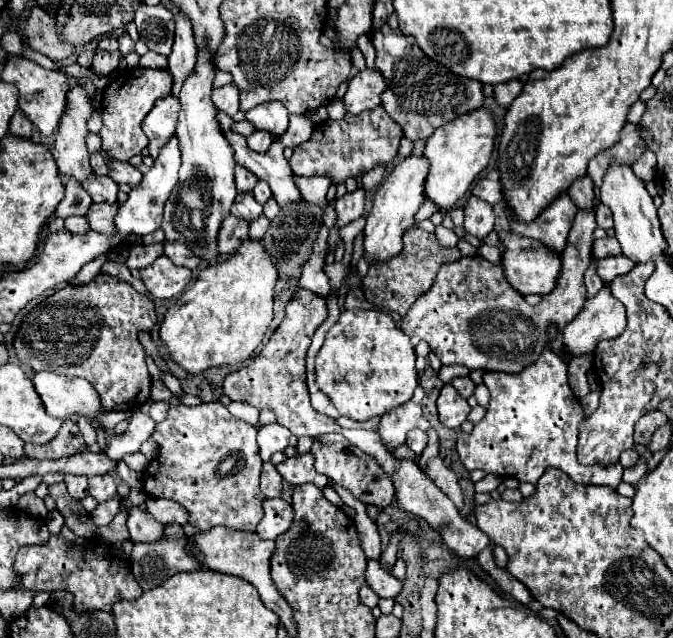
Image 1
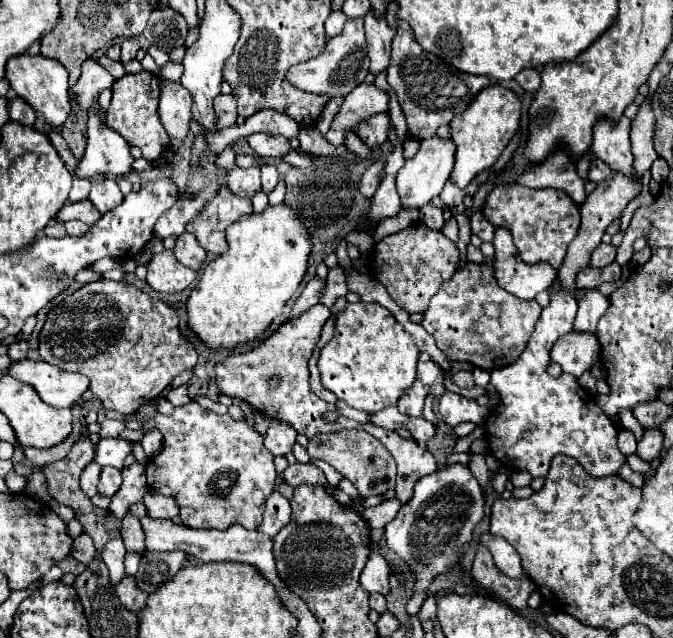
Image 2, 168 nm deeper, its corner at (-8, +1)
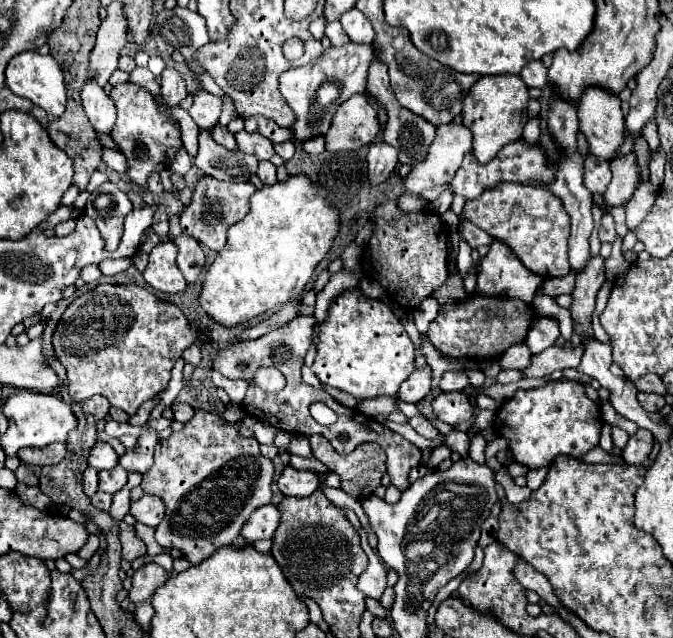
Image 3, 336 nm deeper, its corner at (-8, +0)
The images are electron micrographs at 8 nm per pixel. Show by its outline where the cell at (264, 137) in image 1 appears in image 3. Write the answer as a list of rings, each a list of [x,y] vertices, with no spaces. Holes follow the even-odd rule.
[[[239,131],[239,133],[235,133],[235,139],[237,139],[237,145],[239,145],[241,151],[245,151],[249,155],[255,155],[259,161],[261,159],[271,159],[275,155],[273,143],[259,133]]]

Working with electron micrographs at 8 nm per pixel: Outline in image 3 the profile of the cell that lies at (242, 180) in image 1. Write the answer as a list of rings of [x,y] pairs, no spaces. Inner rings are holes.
[[[215,125],[215,129],[213,129],[213,139],[215,139],[215,143],[223,145],[225,149],[237,149],[237,143],[235,143],[233,133],[229,133],[229,131],[227,131],[225,127],[221,127],[221,125]]]

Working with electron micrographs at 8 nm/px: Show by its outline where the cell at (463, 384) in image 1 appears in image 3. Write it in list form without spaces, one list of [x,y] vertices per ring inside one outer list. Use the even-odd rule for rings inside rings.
[[[447,371],[447,373],[443,373],[443,377],[441,377],[439,389],[445,391],[445,393],[449,393],[449,391],[461,391],[461,389],[467,387],[467,385],[469,385],[467,373],[463,373],[463,371]]]

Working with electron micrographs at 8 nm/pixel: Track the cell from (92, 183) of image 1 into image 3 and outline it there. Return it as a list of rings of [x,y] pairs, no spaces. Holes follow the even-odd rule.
[[[111,181],[103,183],[89,195],[85,215],[89,215],[97,223],[109,251],[117,249],[119,235],[123,231],[123,219],[131,209],[133,205],[127,193],[123,193]]]

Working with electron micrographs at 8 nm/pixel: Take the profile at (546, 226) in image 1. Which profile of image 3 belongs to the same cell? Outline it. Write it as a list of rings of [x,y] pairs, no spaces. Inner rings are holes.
[[[499,183],[491,191],[485,191],[479,199],[467,201],[463,213],[471,223],[487,231],[491,237],[507,243],[529,271],[545,279],[567,275],[569,215],[561,199],[549,189],[543,189],[541,185]]]

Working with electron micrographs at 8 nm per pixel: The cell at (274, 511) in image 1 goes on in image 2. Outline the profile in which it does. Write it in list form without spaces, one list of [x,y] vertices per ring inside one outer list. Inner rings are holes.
[[[273,492],[267,498],[267,506],[263,512],[263,522],[259,524],[259,532],[273,538],[283,526],[287,526],[289,520],[291,520],[289,500],[285,496],[281,496],[279,492]]]

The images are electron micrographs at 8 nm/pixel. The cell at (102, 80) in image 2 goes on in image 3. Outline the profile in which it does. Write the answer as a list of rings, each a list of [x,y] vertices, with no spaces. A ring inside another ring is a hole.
[[[111,3],[111,7],[107,7],[107,19],[103,19],[97,31],[97,45],[89,57],[89,77],[95,79],[97,85],[105,85],[117,69],[119,51],[127,45],[127,33],[121,3]]]

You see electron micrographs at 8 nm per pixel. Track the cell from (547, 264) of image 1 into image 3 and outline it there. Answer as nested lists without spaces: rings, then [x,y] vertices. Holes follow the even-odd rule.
[[[495,239],[489,253],[479,265],[475,291],[483,295],[503,295],[531,303],[541,283],[543,279],[539,275],[527,271],[527,267],[519,263],[517,255],[505,243]]]

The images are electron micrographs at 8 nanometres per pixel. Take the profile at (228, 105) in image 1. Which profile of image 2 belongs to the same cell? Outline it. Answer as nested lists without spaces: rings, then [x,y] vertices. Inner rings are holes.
[[[219,94],[219,98],[215,98],[215,114],[219,114],[219,130],[233,126],[237,120],[237,100],[233,94],[223,96]]]

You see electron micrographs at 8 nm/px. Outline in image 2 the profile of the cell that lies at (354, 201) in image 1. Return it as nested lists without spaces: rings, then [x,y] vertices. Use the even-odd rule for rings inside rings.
[[[373,160],[373,164],[365,170],[363,178],[361,178],[361,184],[359,184],[359,190],[365,198],[373,198],[375,190],[379,188],[379,172],[385,168],[385,162],[383,160]]]

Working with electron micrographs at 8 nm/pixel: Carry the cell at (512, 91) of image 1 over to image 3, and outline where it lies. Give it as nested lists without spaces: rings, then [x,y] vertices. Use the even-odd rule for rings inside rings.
[[[531,61],[521,69],[521,79],[525,81],[527,87],[537,87],[543,89],[547,85],[547,69],[543,67],[541,61]]]

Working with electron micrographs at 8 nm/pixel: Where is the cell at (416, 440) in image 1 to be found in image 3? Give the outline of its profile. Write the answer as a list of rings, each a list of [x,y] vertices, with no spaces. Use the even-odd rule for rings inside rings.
[[[413,417],[413,419],[409,419],[409,425],[419,433],[419,435],[423,435],[423,437],[427,437],[427,439],[435,439],[437,435],[439,435],[439,431],[425,419],[425,417]]]

